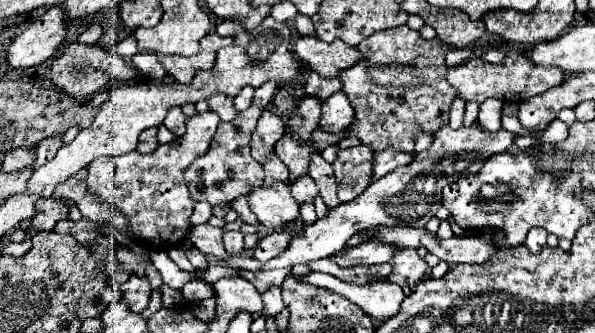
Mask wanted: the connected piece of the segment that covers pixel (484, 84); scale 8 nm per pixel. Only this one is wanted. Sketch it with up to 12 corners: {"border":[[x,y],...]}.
{"border":[[510,52],[472,58],[448,72],[458,98],[522,102],[560,86],[564,72]]}

